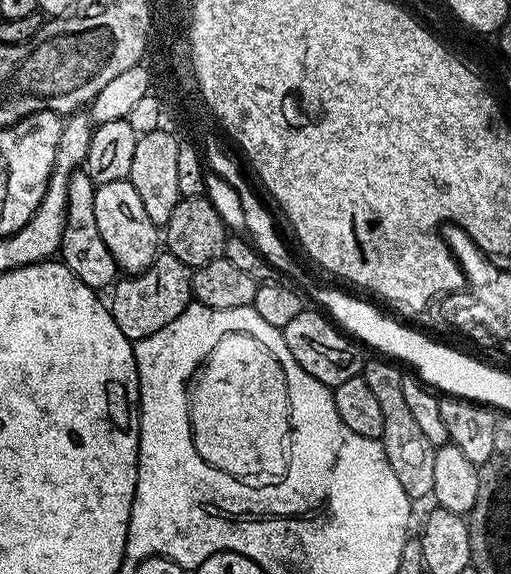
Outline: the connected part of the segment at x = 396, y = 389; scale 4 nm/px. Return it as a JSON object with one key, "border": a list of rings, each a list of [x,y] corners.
{"border":[[[388,358],[365,359],[362,375],[366,386],[376,395],[378,406],[382,409],[382,434],[380,443],[384,445],[384,453],[390,462],[390,470],[394,470],[394,478],[406,490],[409,500],[419,502],[423,496],[432,496],[434,490],[434,454],[437,448],[432,445],[426,434],[417,425],[412,411],[408,408],[406,397],[402,390],[405,378],[403,371],[399,372],[397,365]]]}

